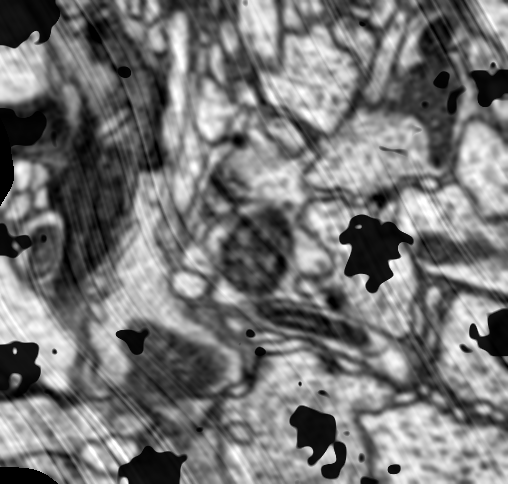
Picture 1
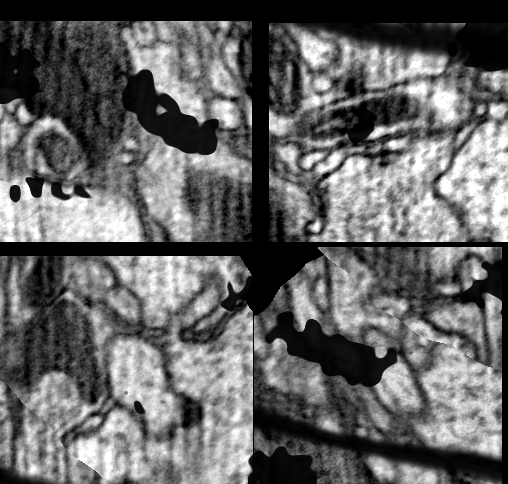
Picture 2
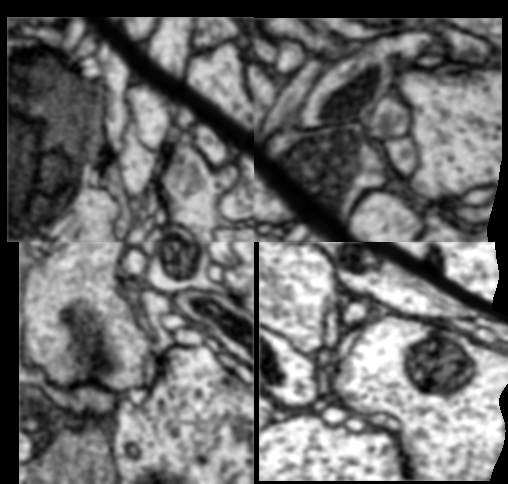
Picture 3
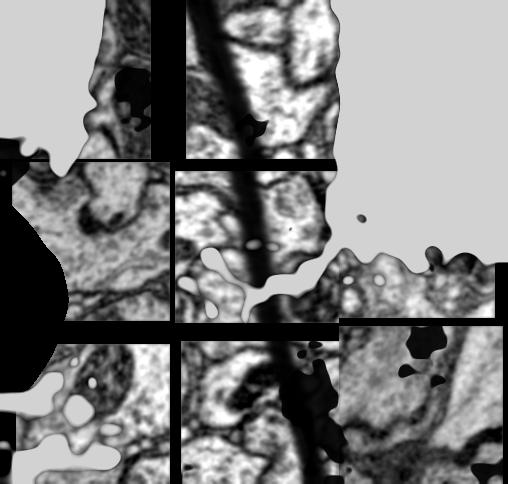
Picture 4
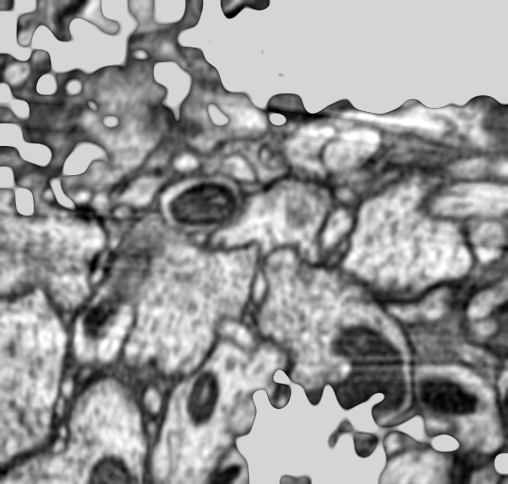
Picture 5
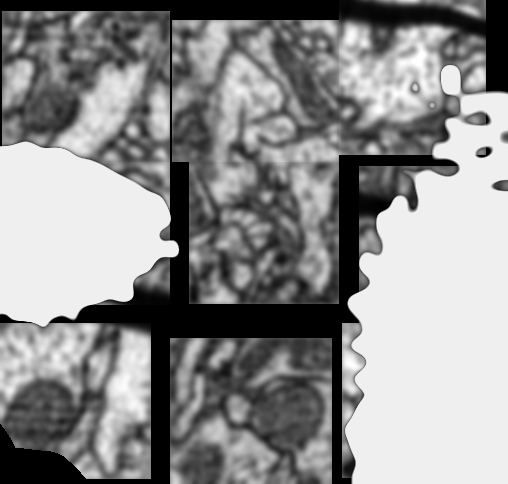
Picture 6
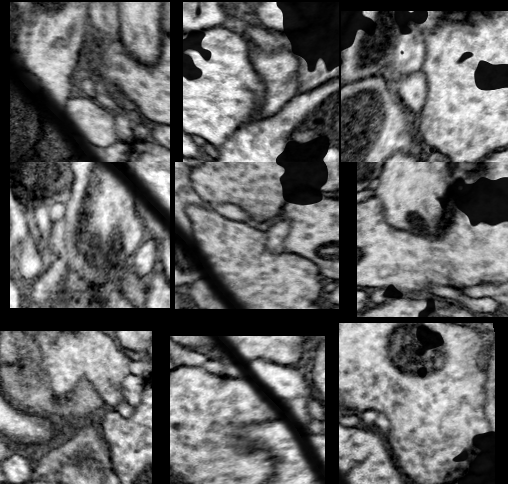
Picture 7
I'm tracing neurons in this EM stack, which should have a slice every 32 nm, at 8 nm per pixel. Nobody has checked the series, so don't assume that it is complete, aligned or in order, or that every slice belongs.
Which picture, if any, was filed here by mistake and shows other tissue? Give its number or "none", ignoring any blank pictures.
6

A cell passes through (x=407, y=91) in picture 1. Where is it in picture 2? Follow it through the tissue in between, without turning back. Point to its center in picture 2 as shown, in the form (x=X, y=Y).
(x=57, y=373)

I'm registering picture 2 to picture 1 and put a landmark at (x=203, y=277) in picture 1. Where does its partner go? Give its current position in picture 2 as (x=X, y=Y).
(x=235, y=100)

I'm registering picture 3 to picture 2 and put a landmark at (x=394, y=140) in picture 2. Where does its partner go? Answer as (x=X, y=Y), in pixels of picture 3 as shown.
(x=248, y=371)

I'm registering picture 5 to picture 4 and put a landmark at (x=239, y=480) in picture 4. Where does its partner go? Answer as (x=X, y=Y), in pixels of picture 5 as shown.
(x=22, y=314)

